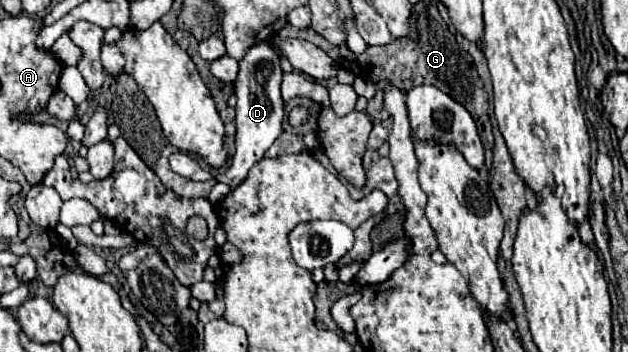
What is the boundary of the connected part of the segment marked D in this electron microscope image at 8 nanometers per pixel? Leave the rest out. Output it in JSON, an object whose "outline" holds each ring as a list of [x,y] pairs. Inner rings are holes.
{"outline":[[[263,42],[263,44],[251,46],[239,66],[241,66],[241,70],[235,80],[235,94],[237,94],[235,156],[231,160],[231,166],[215,176],[217,182],[231,186],[231,190],[237,188],[247,178],[249,168],[265,156],[265,152],[271,148],[271,144],[277,140],[277,136],[283,132],[281,122],[283,122],[283,106],[285,106],[281,92],[279,92],[283,72],[281,72],[279,58],[273,52],[271,44]]]}

